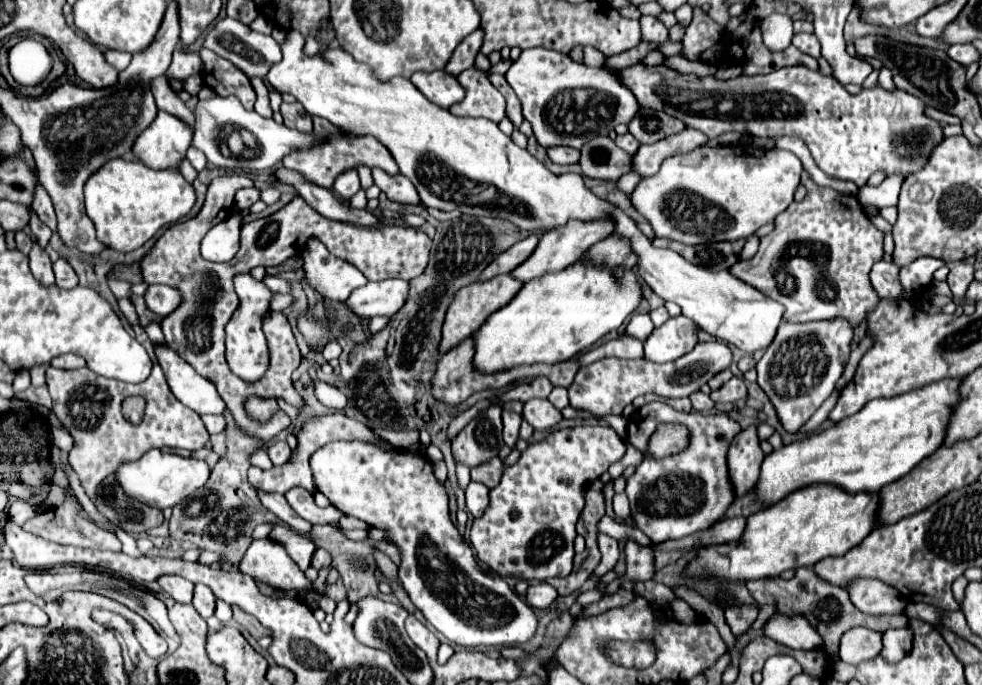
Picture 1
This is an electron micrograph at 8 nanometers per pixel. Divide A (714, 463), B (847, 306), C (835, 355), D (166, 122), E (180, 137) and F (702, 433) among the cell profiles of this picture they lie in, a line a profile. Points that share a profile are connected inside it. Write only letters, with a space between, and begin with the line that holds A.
A F
B
C
D E

